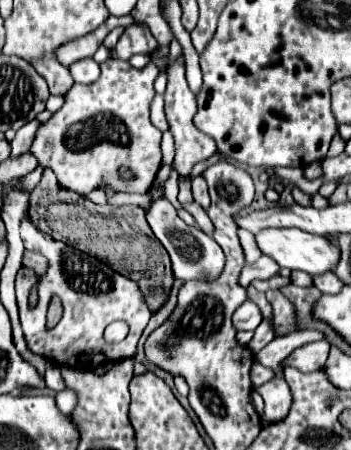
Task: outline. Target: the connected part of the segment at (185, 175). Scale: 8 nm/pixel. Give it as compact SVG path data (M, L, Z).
M183 57L169 63L167 75L169 75L169 83L167 83L167 91L165 91L165 115L167 115L167 121L171 125L171 133L175 137L175 169L177 169L181 179L189 179L193 165L197 161L211 157L211 153L215 153L217 147L215 147L215 141L211 137L207 137L205 133L201 133L193 125L193 115L197 111L197 103L195 103L195 95L191 93L191 89L187 85L187 79L185 79Z

